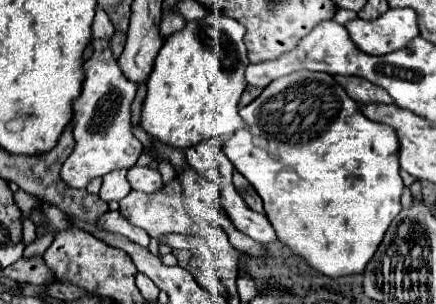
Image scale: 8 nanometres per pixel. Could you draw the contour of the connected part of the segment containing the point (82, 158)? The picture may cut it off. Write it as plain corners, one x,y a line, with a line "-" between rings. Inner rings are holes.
109,39
93,41
95,55
83,63
83,87
81,95
73,101
73,137
75,149
63,163
61,179
71,187
87,187
93,177
103,177
113,169
129,169
141,155
141,141
131,133
129,107
135,97
137,85
129,81
117,67
117,59
111,55

